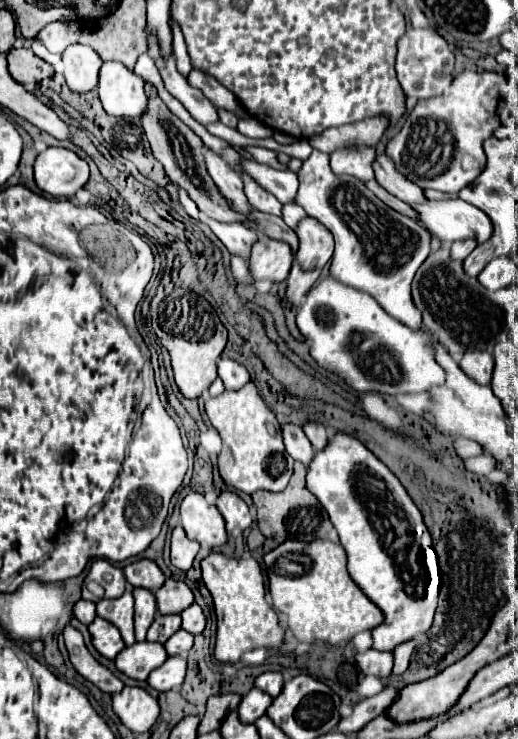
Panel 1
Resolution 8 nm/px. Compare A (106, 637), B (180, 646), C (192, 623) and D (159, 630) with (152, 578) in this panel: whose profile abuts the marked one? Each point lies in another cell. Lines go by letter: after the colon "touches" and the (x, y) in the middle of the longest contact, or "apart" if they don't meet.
A: apart
B: apart
C: apart
D: apart

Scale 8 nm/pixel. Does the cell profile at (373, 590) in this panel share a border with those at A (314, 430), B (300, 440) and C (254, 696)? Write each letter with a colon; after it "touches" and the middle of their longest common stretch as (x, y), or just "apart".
A: touches (326, 445)
B: touches (312, 461)
C: apart

